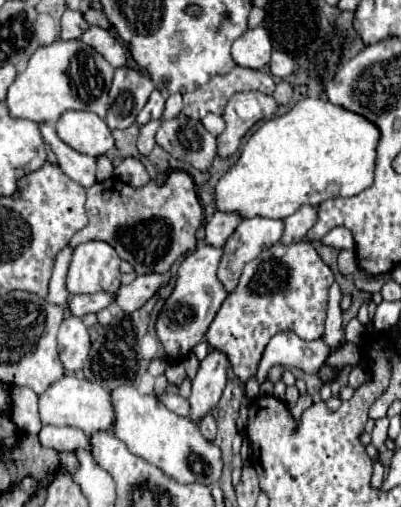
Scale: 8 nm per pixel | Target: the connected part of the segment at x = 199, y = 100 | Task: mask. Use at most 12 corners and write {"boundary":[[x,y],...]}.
{"boundary":[[236,65],[184,95],[182,113],[222,115],[238,91],[274,93],[266,71]]}

